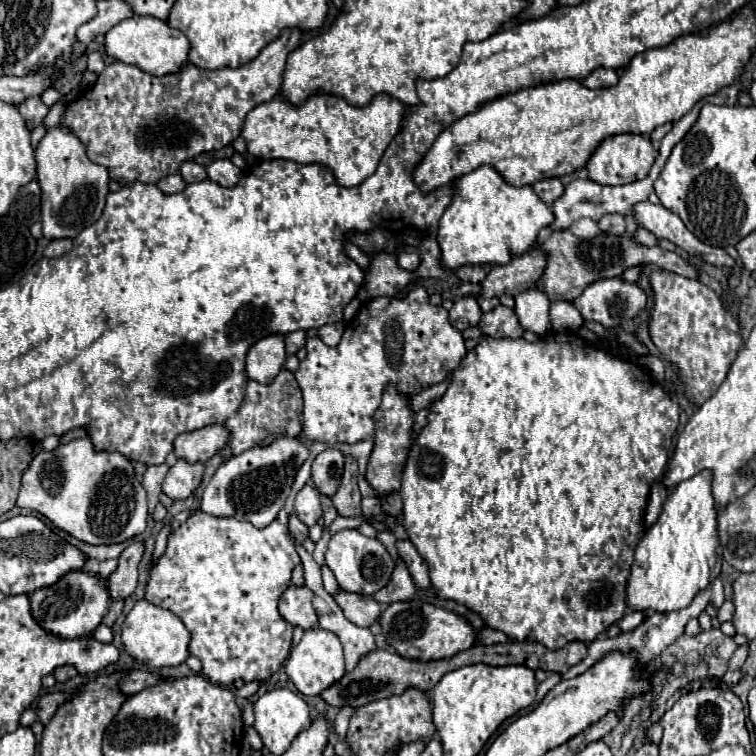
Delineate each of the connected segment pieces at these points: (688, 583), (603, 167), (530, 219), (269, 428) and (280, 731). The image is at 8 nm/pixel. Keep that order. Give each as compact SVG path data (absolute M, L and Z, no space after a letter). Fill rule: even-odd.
M701 470L689 480L679 482L671 492L657 522L645 532L635 550L635 562L631 566L631 576L627 584L627 604L633 610L657 610L657 612L673 612L691 604L695 594L709 584L711 568L715 566L715 550L719 544L717 536L717 508L711 492L711 472Z
M619 134L619 136L609 136L605 138L599 148L595 150L595 154L589 158L587 162L587 170L589 170L589 178L593 182L599 184L629 184L635 182L637 178L645 178L657 158L657 148L653 146L649 136L641 136L641 134Z
M479 166L477 170L461 176L455 180L455 192L453 192L453 202L445 210L445 214L439 220L439 232L437 232L437 242L441 246L441 256L443 256L443 266L445 268L459 268L465 264L507 264L511 260L511 254L523 254L527 252L539 232L547 228L553 222L553 210L547 206L531 186L511 186L503 180L503 176L493 168L493 166Z
M283 368L277 374L277 378L267 386L255 380L249 380L243 404L231 418L225 420L223 426L229 430L229 442L225 444L225 448L219 450L219 454L225 460L249 448L267 446L267 442L281 438L281 436L289 436L289 438L299 436L299 432L303 430L303 396L301 396L295 376Z
M279 688L279 690L271 690L265 692L255 704L253 704L253 714L255 714L255 724L253 728L259 732L265 748L269 748L273 754L283 754L289 744L297 738L297 734L301 730L307 730L307 726L311 726L311 718L309 718L309 706L305 704L305 700L297 694L293 694L287 688Z

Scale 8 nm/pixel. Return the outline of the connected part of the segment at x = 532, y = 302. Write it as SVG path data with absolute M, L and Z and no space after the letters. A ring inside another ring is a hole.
M531 288L515 296L515 314L523 330L531 330L539 336L545 336L551 330L549 322L549 298L543 290Z

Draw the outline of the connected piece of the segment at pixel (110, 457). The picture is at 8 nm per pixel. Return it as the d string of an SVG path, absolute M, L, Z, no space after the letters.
M77 438L67 444L59 444L53 452L39 452L21 478L17 506L37 510L47 516L57 528L87 544L117 544L141 534L147 526L147 494L141 482L137 482L131 462L119 452L99 452L93 448L91 438Z

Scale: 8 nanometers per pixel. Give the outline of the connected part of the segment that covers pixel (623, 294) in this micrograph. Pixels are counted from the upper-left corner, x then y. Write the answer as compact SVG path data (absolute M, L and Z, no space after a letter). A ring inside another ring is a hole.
M619 278L597 280L573 302L585 320L595 320L605 328L631 324L631 318L645 308L647 296L637 284Z

